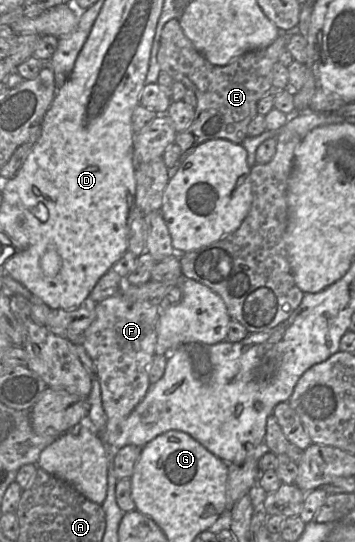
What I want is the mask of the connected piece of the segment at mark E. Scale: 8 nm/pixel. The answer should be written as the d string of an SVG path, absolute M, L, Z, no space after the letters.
M178 19L169 20L163 27L157 53L157 60L162 71L168 73L174 81L182 82L187 88L192 89L197 97L195 116L190 126L176 135L175 142L181 148L182 162L187 155L199 144L211 139L227 139L233 143L241 144L247 137L247 129L251 120L258 114L258 101L266 94L272 93L273 66L279 61L280 55L286 50L287 34L280 33L276 40L264 49L251 50L234 59L225 66L210 63L199 53L190 40L183 33Z

